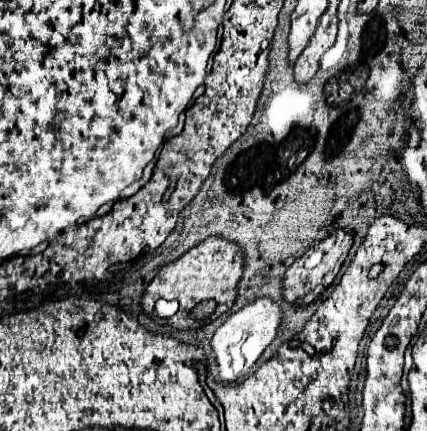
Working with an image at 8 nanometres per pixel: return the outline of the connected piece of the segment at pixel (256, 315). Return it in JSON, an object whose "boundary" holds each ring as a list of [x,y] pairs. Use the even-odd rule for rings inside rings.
{"boundary":[[[259,297],[251,303],[247,303],[243,309],[239,309],[237,313],[233,313],[213,335],[211,345],[219,363],[219,373],[223,381],[235,381],[237,373],[233,371],[233,357],[231,357],[231,349],[241,345],[241,355],[245,357],[245,371],[249,371],[255,361],[263,355],[263,351],[273,343],[273,339],[277,337],[277,329],[283,321],[283,313],[281,307],[271,299],[271,297]]]}

